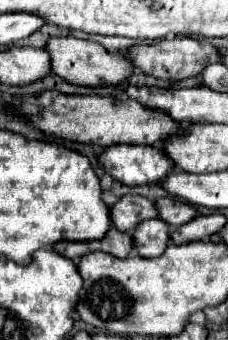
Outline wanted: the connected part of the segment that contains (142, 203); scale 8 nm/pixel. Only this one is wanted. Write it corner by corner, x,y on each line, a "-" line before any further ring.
125,195
111,207
111,221
119,231
131,233
141,221
151,217
159,217
159,211
155,209
155,201
143,195

